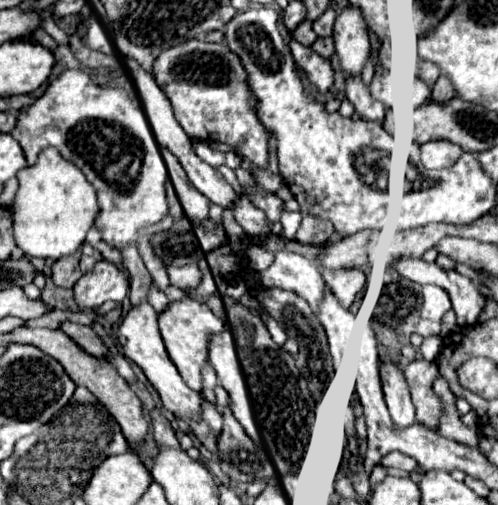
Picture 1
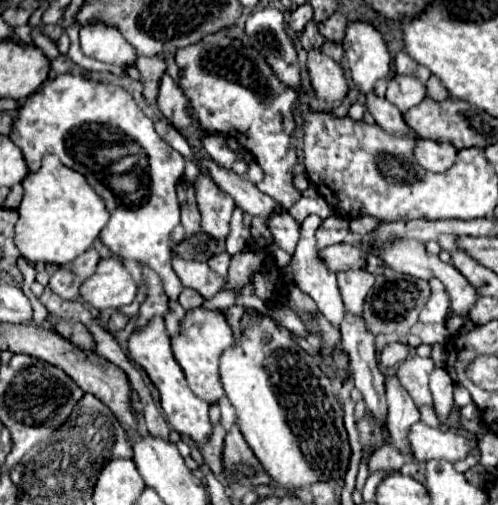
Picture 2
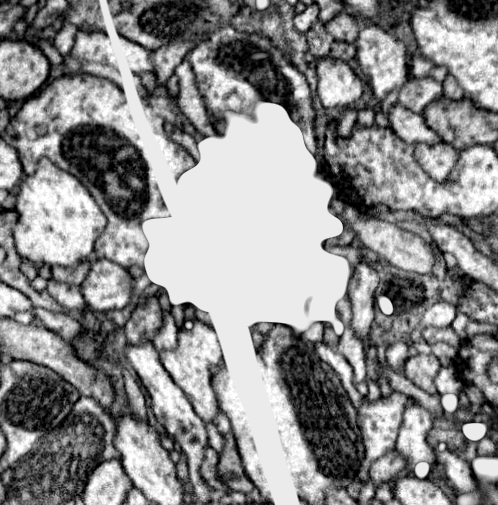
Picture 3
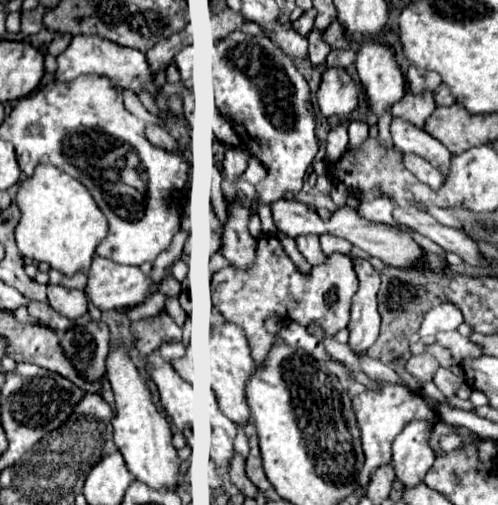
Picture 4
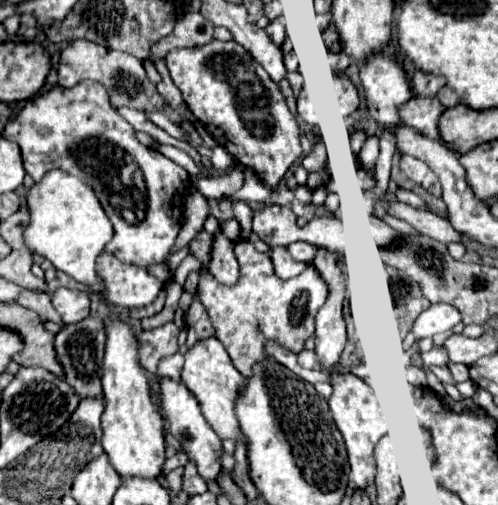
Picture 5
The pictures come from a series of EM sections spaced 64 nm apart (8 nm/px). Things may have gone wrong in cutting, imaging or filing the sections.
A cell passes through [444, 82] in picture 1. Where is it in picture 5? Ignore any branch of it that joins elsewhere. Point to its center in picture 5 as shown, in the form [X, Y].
[447, 97]

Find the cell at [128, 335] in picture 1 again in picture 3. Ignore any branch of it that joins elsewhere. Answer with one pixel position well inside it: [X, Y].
[173, 411]

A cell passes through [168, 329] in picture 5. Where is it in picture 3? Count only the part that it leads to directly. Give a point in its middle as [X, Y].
[145, 320]

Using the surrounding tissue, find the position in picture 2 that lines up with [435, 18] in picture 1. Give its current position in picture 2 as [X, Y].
[426, 14]

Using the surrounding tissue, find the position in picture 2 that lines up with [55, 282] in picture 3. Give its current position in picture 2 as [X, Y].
[58, 281]

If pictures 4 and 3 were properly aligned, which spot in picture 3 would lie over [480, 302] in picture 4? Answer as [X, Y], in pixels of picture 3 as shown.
[474, 301]

